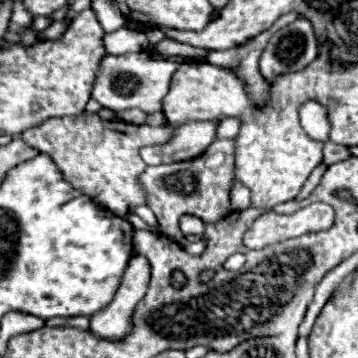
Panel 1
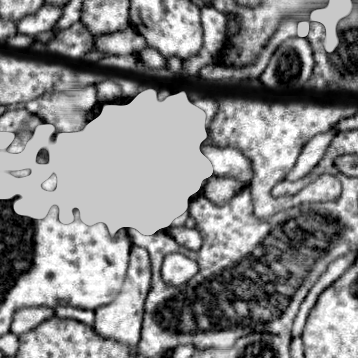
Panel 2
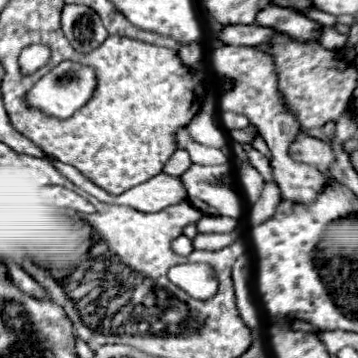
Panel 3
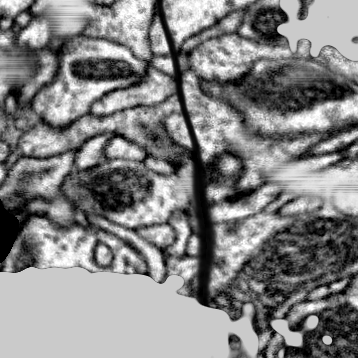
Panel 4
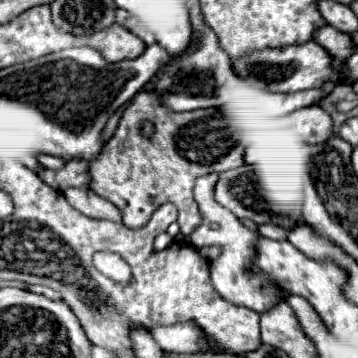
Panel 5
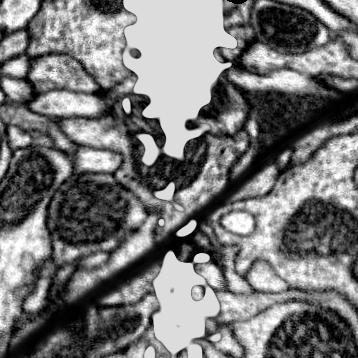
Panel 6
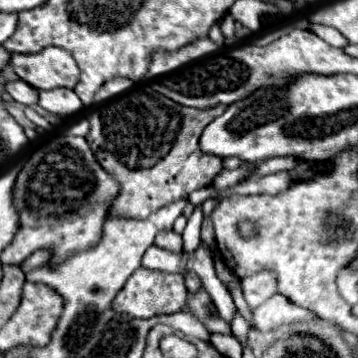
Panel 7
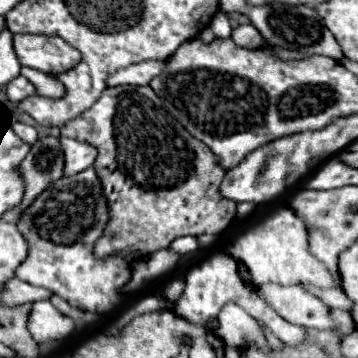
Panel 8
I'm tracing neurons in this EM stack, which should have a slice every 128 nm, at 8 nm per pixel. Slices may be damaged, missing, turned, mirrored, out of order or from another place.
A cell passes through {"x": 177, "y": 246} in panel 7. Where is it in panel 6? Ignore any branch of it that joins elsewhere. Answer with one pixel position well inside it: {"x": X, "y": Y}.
{"x": 190, "y": 175}

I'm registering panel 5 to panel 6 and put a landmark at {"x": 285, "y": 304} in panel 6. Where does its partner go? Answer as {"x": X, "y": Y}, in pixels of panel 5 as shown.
{"x": 59, "y": 309}

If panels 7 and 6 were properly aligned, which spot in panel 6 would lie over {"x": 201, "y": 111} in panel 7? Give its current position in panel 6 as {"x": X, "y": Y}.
{"x": 223, "y": 143}

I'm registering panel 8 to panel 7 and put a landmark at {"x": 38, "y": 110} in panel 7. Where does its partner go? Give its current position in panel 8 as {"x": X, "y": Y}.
{"x": 31, "y": 107}

